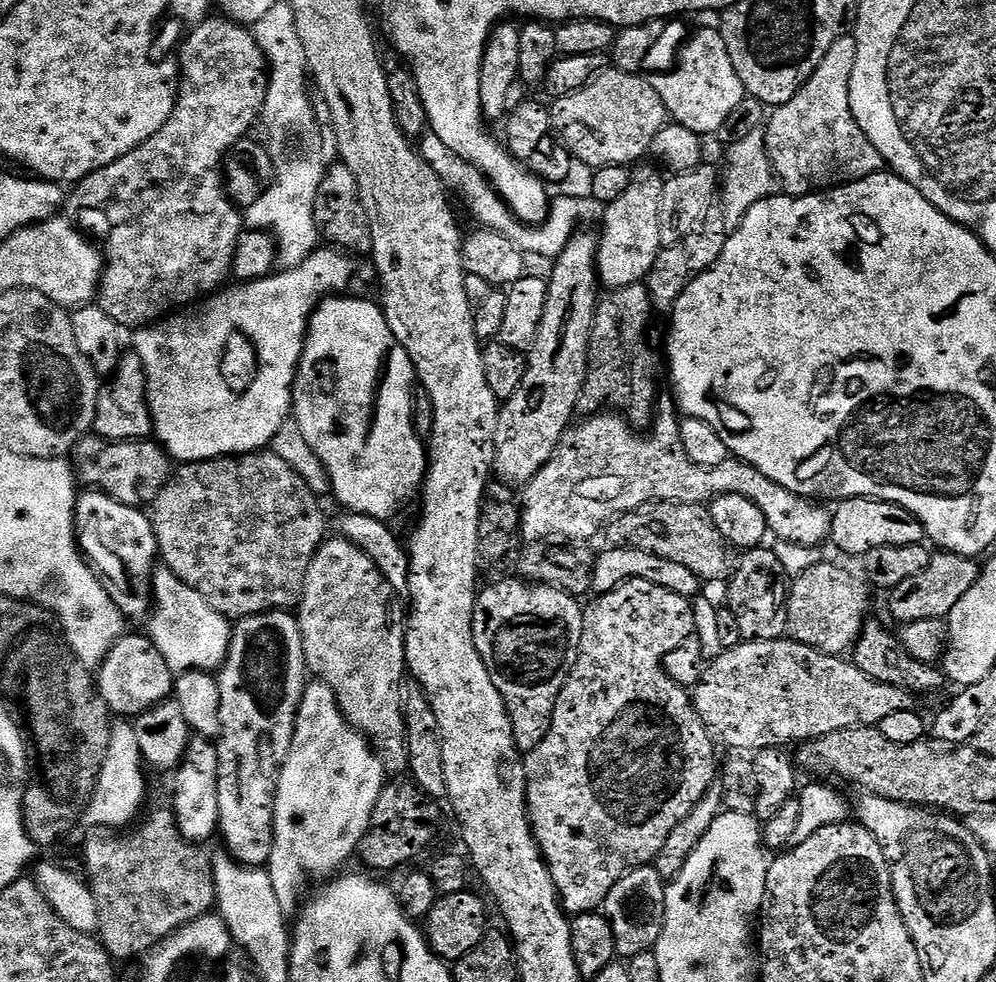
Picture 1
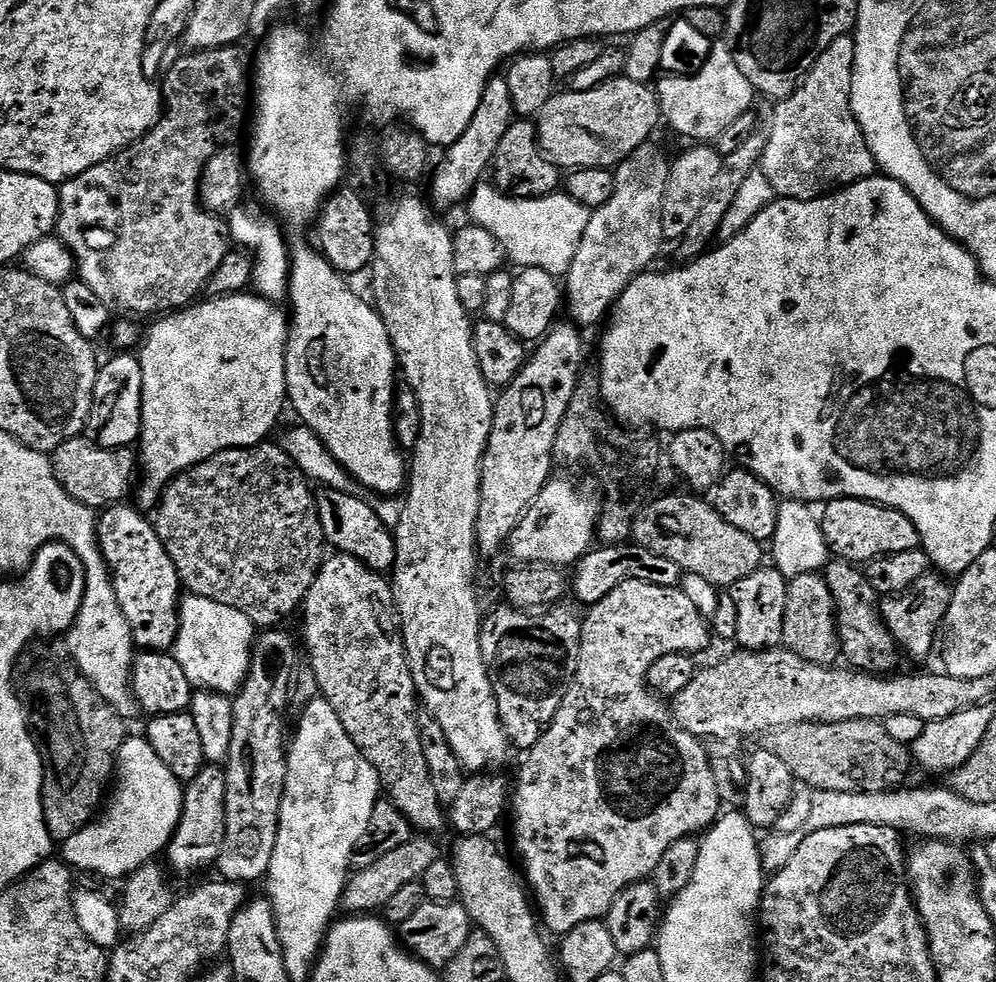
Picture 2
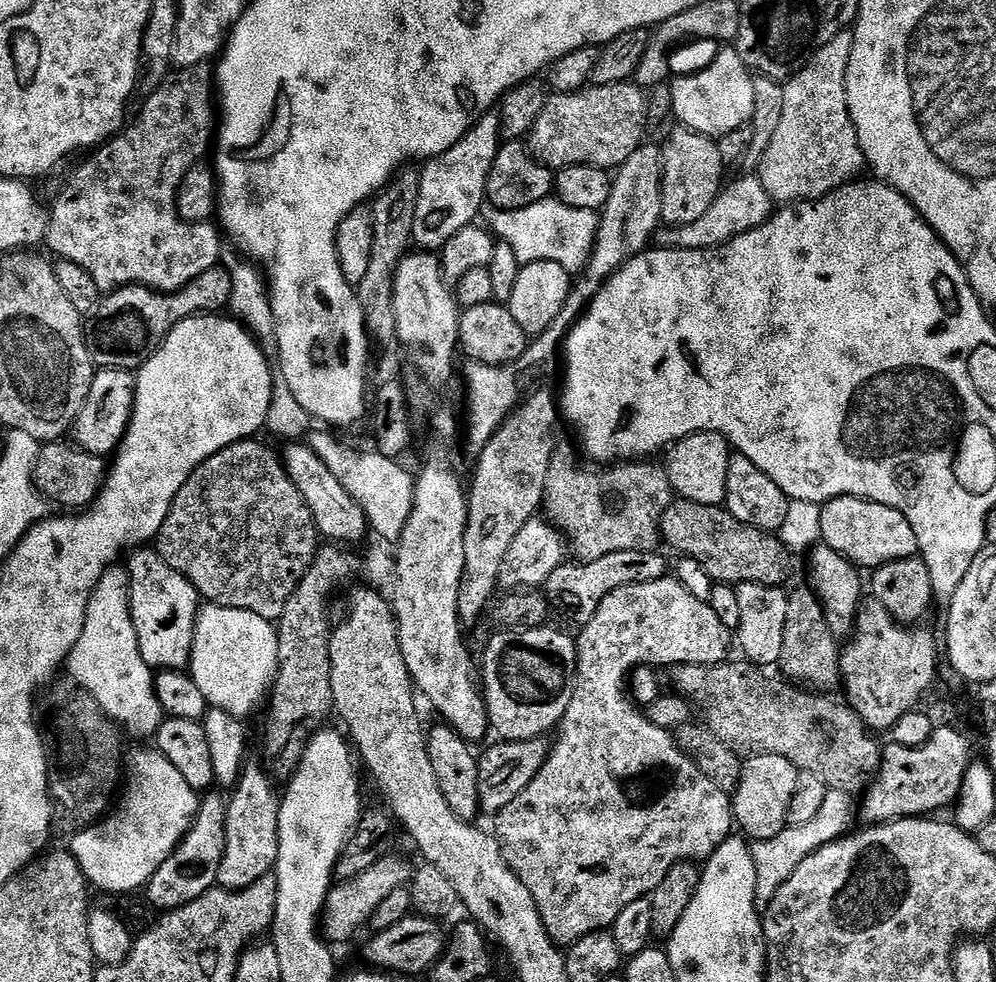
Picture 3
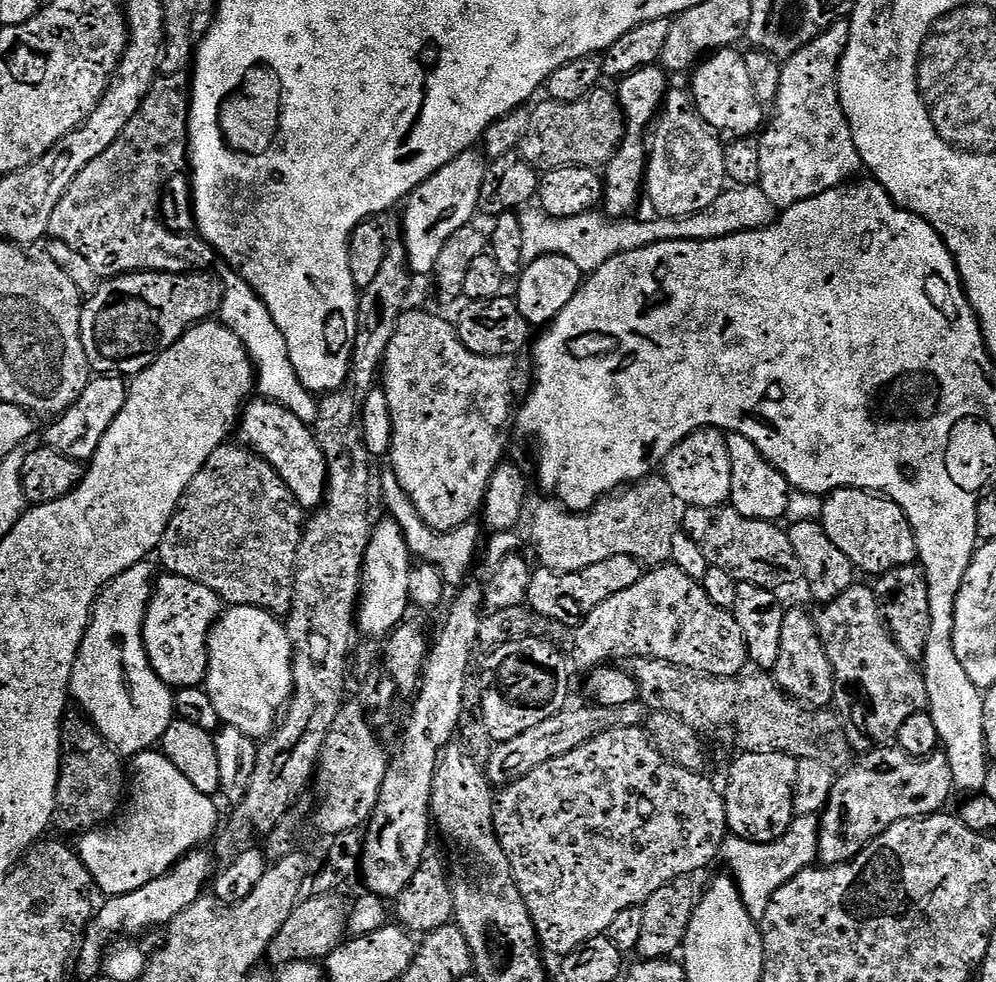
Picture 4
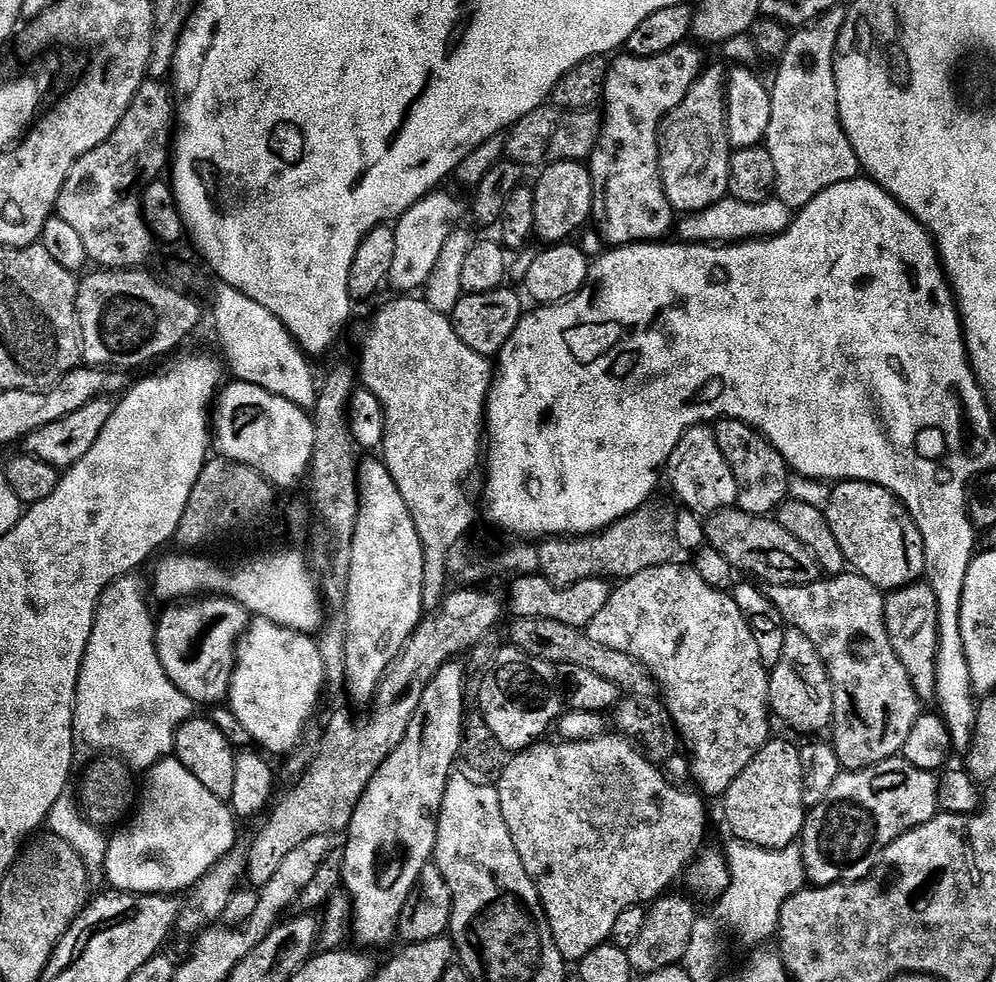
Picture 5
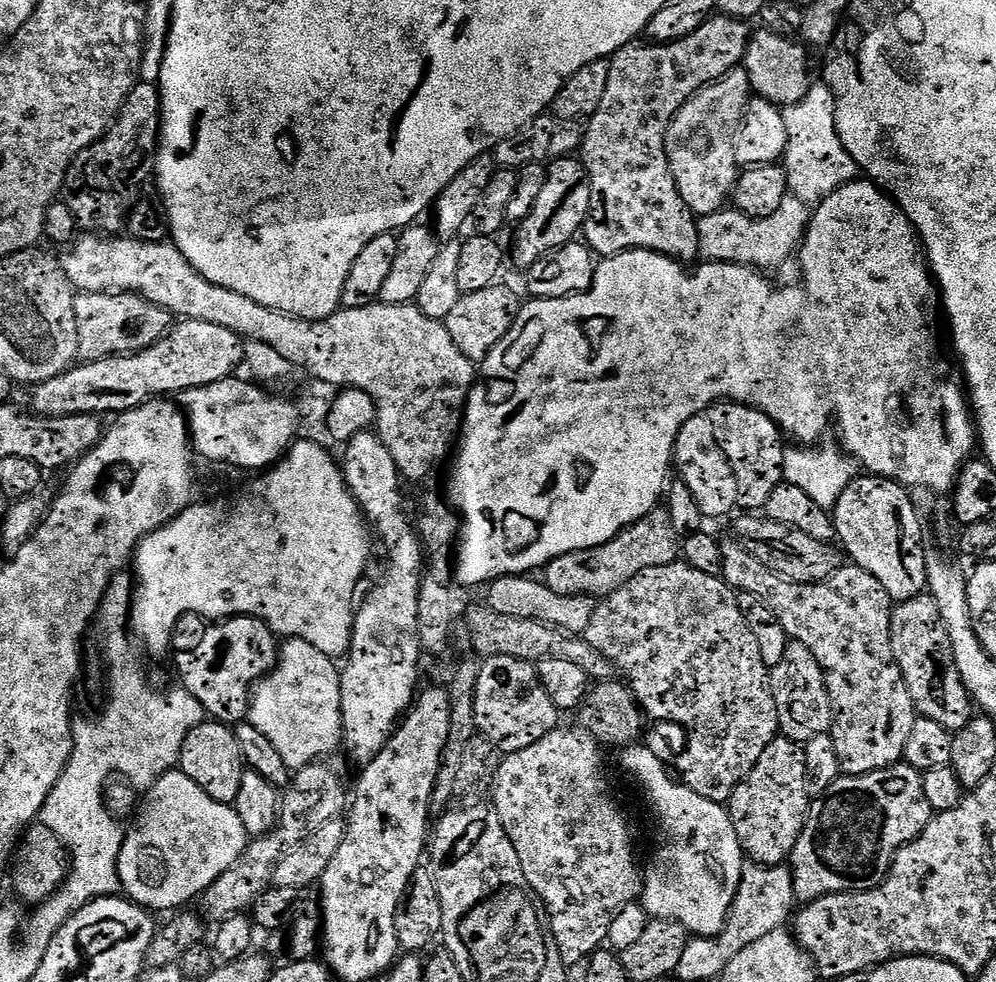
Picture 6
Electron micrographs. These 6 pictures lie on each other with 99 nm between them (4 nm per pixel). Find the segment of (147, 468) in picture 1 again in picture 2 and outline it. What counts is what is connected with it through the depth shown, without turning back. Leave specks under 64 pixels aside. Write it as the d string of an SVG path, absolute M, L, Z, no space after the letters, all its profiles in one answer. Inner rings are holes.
M87 438L62 442L50 457L53 472L66 494L93 510L107 510L119 505L123 501L120 499L133 491L138 476L138 456L132 448L102 448Z

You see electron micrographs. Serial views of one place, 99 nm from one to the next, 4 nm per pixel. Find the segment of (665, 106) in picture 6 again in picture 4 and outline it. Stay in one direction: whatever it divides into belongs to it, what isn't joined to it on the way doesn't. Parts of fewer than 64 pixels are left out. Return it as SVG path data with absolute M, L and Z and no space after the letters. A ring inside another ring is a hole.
M653 66L634 70L629 76L619 81L618 99L620 111L624 114L626 131L620 148L602 168L604 181L602 208L609 217L631 217L635 213L632 211L635 210L636 203L642 200L642 189L646 184L646 133L653 127L670 91L668 80L670 80L669 73L665 72L663 67Z

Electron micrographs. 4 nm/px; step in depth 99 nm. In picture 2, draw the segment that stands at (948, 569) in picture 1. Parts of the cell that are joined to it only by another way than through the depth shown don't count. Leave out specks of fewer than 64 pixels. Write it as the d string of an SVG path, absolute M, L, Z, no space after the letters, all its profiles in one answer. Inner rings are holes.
M929 574L918 578L918 582L914 582L914 586L910 586L905 592L899 596L886 596L879 601L880 619L884 622L884 627L890 630L890 634L895 638L897 644L905 653L908 652L916 660L924 660L932 652L932 647L937 647L938 633L941 631L946 614L950 610L950 602L952 601L953 585L947 584L945 577L940 574Z

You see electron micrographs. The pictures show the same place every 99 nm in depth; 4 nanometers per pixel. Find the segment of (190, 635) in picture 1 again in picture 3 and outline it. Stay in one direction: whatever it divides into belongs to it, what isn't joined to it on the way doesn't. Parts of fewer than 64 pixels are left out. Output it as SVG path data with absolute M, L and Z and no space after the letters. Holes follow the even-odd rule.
M218 604L201 607L194 630L190 675L198 682L198 690L202 690L206 702L212 708L241 718L248 718L260 703L263 705L280 671L279 637L273 621L250 610L222 608Z

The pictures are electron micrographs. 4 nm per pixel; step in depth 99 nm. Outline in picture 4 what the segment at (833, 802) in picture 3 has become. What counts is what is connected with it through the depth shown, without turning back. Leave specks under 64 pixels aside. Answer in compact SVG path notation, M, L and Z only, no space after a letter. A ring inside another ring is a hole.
M796 816L788 827L788 833L772 844L759 844L734 835L729 835L725 839L722 860L728 863L727 871L735 880L742 902L753 920L759 922L766 914L766 906L770 906L770 898L774 898L774 894L782 890L782 886L786 886L790 878L803 872L817 859L819 833L820 822L816 816Z

